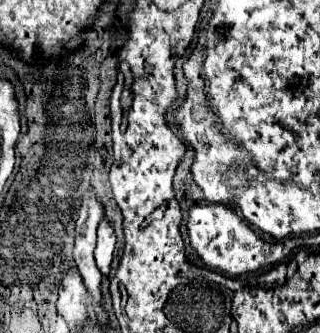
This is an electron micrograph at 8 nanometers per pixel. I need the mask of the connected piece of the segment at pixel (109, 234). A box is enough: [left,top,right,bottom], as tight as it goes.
[95,221,115,275]

